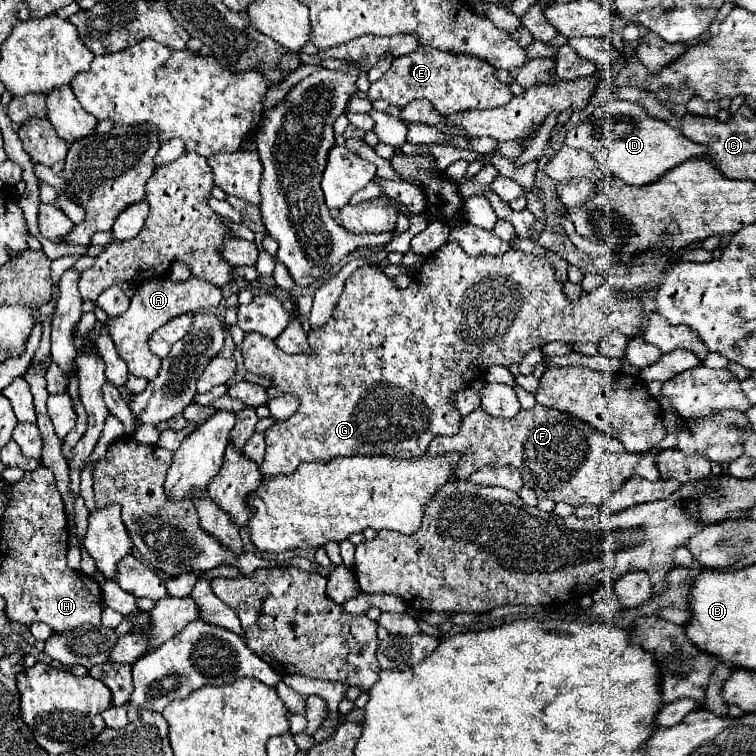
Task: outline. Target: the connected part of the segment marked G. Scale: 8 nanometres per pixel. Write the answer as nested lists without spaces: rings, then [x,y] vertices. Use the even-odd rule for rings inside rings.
[[[448,241],[444,247],[440,247],[436,253],[428,255],[428,259],[424,261],[424,265],[414,273],[412,283],[406,289],[400,289],[394,285],[394,279],[386,277],[380,269],[380,265],[366,265],[356,269],[344,283],[344,291],[334,307],[334,315],[330,317],[330,321],[318,329],[310,331],[310,345],[316,351],[316,357],[308,357],[308,355],[288,355],[284,353],[274,341],[264,339],[264,335],[246,335],[242,341],[242,355],[244,355],[244,365],[246,371],[250,373],[270,373],[272,385],[268,389],[270,397],[278,397],[284,393],[294,393],[300,397],[300,407],[298,411],[282,421],[276,423],[274,427],[270,427],[266,431],[266,457],[264,463],[260,465],[264,477],[276,475],[276,473],[294,473],[296,467],[304,461],[328,461],[334,457],[346,457],[346,455],[384,455],[384,457],[396,457],[396,459],[418,459],[426,453],[428,443],[438,437],[438,435],[456,435],[460,429],[460,415],[458,411],[452,407],[450,403],[450,395],[458,389],[468,387],[468,383],[472,379],[478,379],[486,373],[486,369],[490,365],[510,365],[510,363],[518,363],[530,349],[534,347],[544,347],[550,341],[562,341],[562,343],[598,343],[604,335],[618,331],[624,333],[626,337],[636,337],[640,334],[639,328],[642,324],[643,299],[638,297],[626,297],[624,289],[612,287],[608,283],[598,285],[592,291],[582,291],[580,297],[576,301],[570,301],[564,293],[564,285],[558,279],[552,263],[544,257],[532,255],[532,253],[524,253],[524,251],[516,251],[510,249],[502,255],[480,255],[480,257],[472,257],[468,255],[460,243],[456,241]]]

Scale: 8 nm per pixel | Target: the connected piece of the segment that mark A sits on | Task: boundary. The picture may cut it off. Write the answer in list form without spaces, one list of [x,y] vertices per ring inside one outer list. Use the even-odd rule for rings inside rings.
[[[156,277],[156,279],[148,279],[144,283],[138,285],[130,307],[124,315],[120,317],[110,317],[106,323],[106,331],[118,351],[118,355],[126,361],[128,371],[132,375],[144,377],[144,379],[152,379],[158,369],[160,369],[160,357],[152,355],[152,351],[148,351],[148,339],[150,335],[162,327],[166,321],[170,321],[172,317],[178,317],[182,313],[196,313],[197,311],[206,310],[208,308],[215,308],[218,303],[222,301],[222,291],[220,287],[192,277],[184,283],[174,283],[166,277]]]

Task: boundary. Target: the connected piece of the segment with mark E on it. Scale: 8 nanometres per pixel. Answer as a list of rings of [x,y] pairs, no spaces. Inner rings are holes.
[[[418,47],[410,55],[396,57],[386,75],[372,83],[366,95],[368,101],[384,99],[390,105],[398,107],[404,107],[414,99],[428,99],[440,115],[452,115],[466,109],[500,107],[508,103],[510,97],[512,93],[508,85],[494,77],[492,65],[488,65],[486,61],[470,55],[450,55],[434,47]]]

